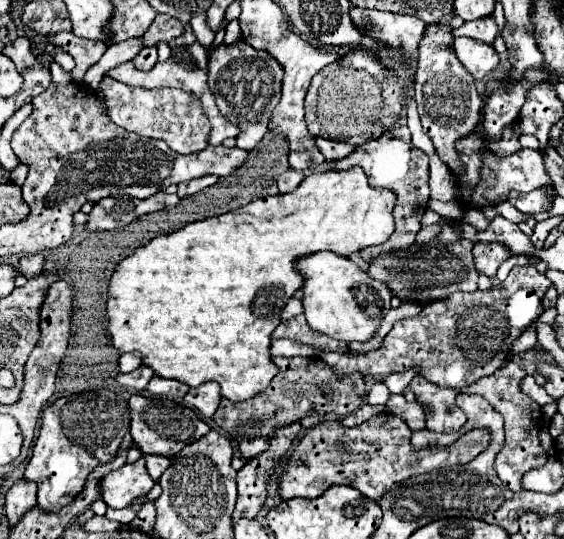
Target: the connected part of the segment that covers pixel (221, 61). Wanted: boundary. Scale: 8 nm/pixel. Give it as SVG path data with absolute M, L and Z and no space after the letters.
M238 40L234 44L220 44L210 52L208 64L208 86L216 98L220 114L240 128L236 136L236 146L242 150L252 150L268 132L268 122L272 110L280 102L284 70L278 62L264 50L256 50L246 42Z

